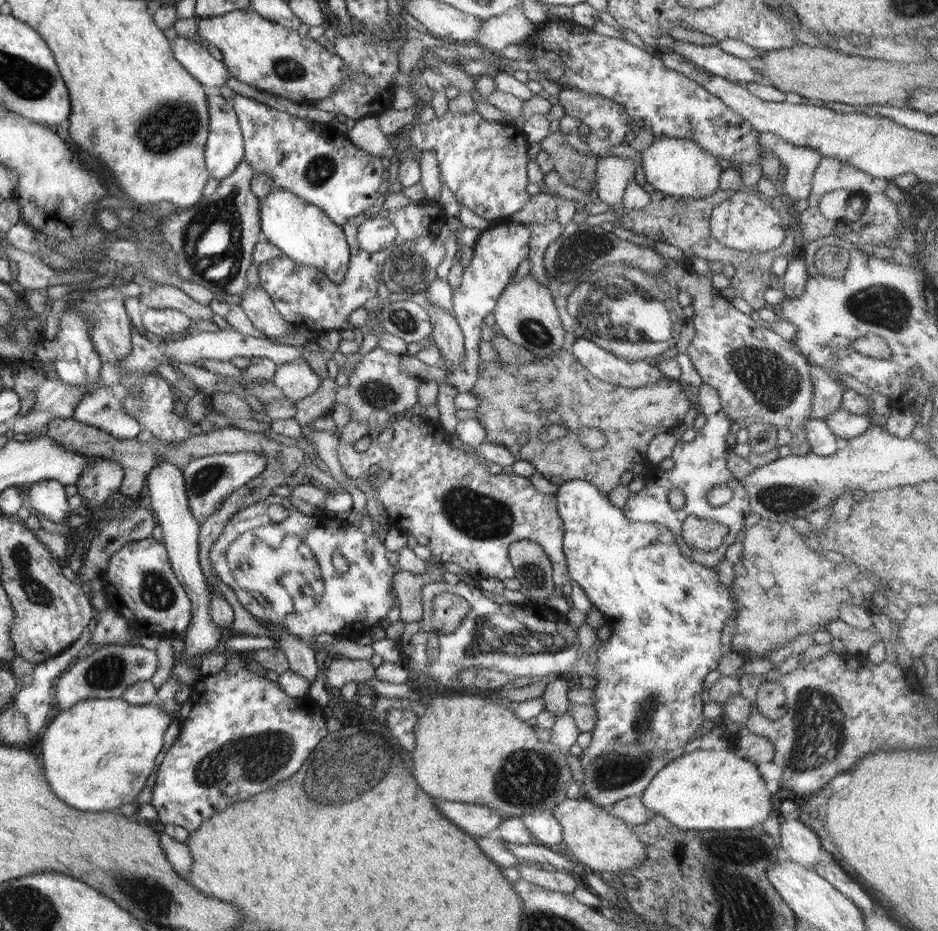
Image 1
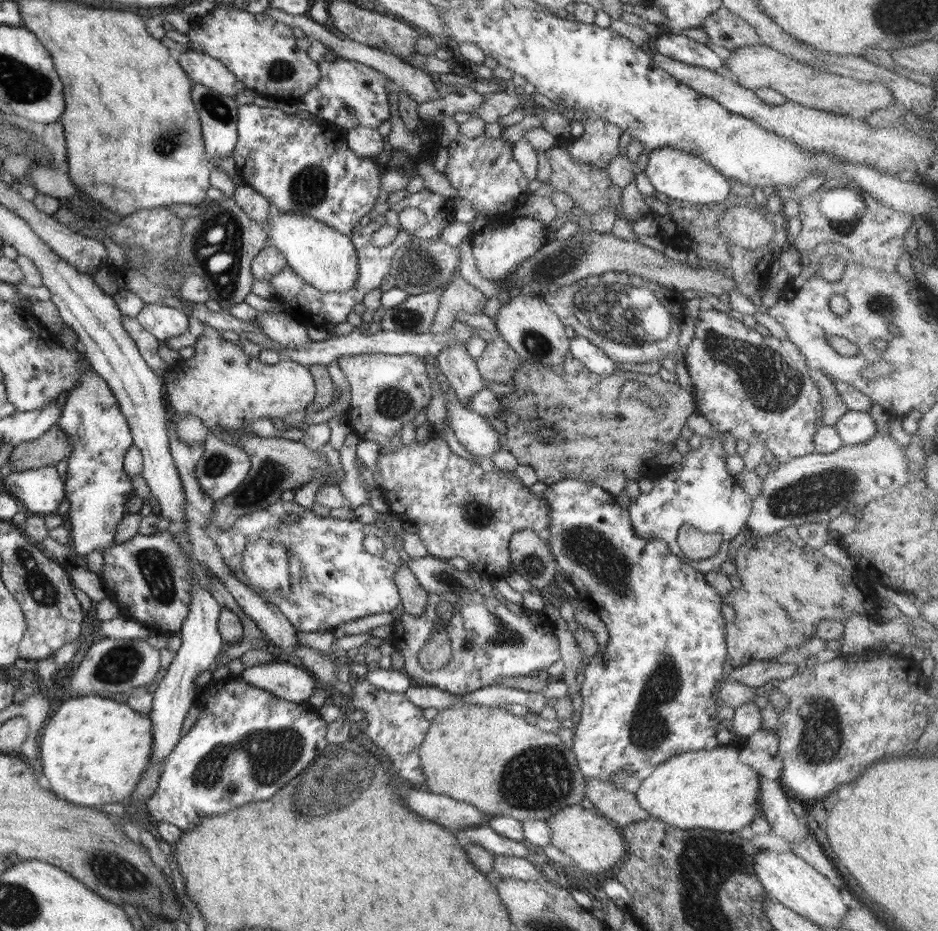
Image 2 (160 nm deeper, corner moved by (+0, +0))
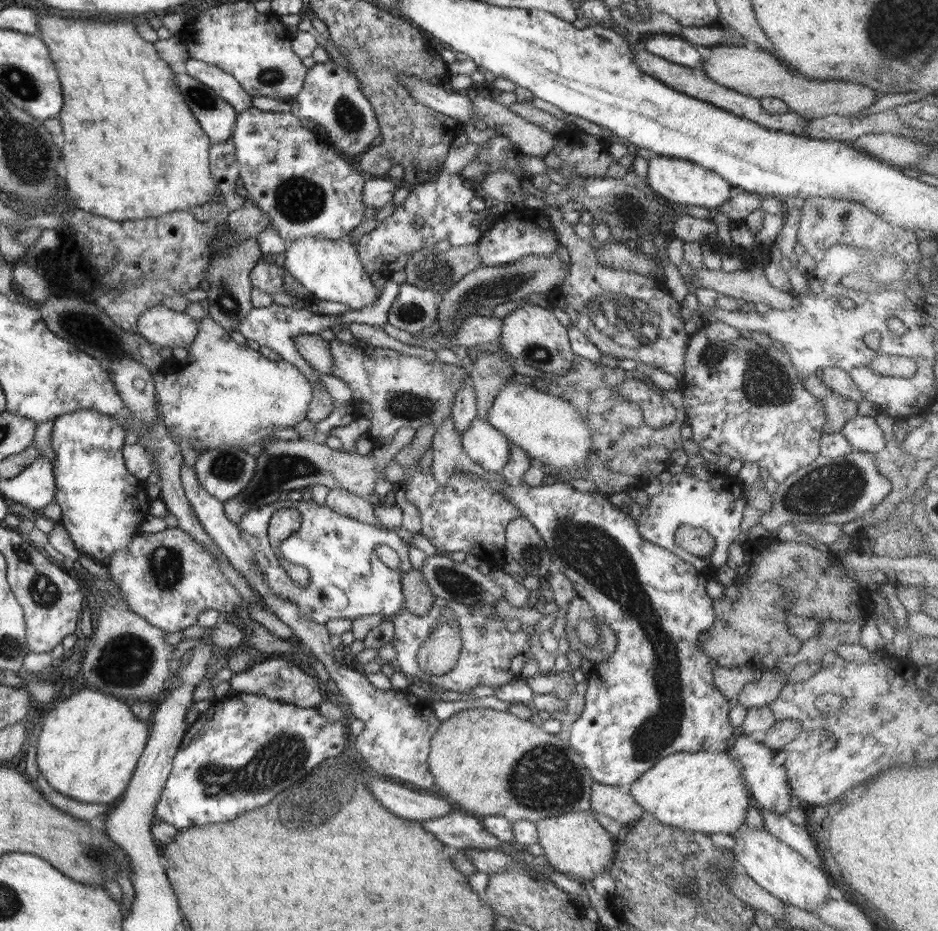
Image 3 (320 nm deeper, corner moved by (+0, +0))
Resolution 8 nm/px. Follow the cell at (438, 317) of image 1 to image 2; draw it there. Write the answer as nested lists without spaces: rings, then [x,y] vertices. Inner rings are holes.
[[[452,341],[452,345],[442,349],[435,358],[439,370],[445,374],[449,386],[464,407],[469,398],[486,388],[485,380],[479,373],[476,361],[469,356],[466,344]]]

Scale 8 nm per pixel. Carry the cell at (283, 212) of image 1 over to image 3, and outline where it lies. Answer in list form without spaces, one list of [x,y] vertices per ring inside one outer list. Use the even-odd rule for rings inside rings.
[[[300,239],[288,244],[284,253],[286,270],[296,278],[308,292],[317,299],[339,302],[349,306],[349,310],[362,310],[377,302],[381,292],[376,290],[371,276],[360,263],[356,243],[348,239]]]

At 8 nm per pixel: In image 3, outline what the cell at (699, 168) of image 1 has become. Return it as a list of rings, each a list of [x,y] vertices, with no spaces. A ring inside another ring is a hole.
[[[653,154],[648,162],[648,174],[646,178],[648,186],[654,190],[656,195],[663,198],[669,204],[676,202],[678,206],[692,205],[704,207],[706,209],[717,209],[724,205],[731,198],[732,194],[735,193],[735,188],[729,182],[726,182],[719,174],[697,165],[694,162],[682,158],[670,158],[656,154]]]

